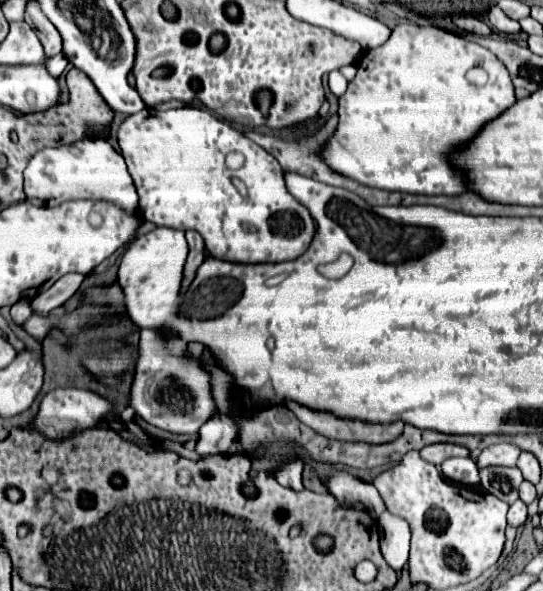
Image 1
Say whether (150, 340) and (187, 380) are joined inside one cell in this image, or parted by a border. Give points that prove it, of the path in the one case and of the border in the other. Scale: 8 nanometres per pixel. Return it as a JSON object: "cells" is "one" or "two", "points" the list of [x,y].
{"cells":"one","points":[[169,360]]}

